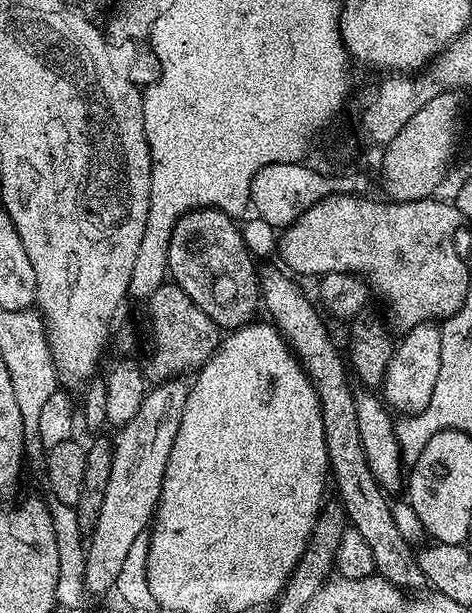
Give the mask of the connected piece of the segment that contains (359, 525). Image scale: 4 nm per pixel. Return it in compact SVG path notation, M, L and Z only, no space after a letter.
M269 269L266 273L264 270L260 274L263 309L269 312L268 320L277 326L319 395L331 481L337 484L336 496L345 508L348 524L370 544L377 575L404 591L424 590L427 582L417 562L414 546L403 539L402 532L395 525L390 498L379 487L375 475L371 475L371 467L367 467L363 439L359 439L359 419L355 419L354 390L349 387L351 375L346 360L342 354L341 357L337 354L333 346L333 337L325 326L322 310L314 302L314 306L309 302L308 295L292 281L294 278L288 272L278 269Z

